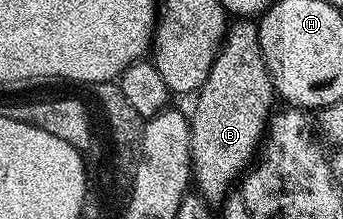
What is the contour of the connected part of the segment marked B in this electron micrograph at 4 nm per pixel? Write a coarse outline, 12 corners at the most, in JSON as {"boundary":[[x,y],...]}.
{"boundary":[[251,18],[229,22],[195,99],[190,179],[220,201],[273,110]]}

